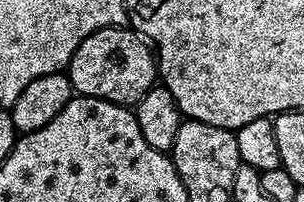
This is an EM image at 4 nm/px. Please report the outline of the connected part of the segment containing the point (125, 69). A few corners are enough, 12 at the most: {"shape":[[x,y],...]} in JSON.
{"shape":[[94,31],[65,68],[75,95],[134,105],[157,83],[136,32]]}

